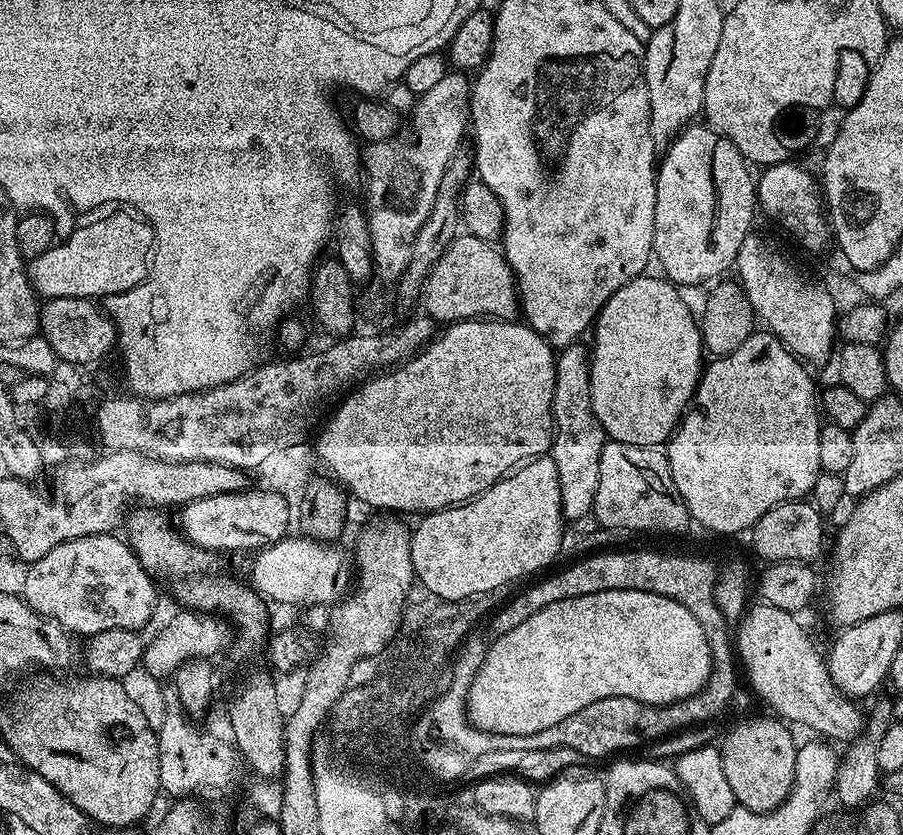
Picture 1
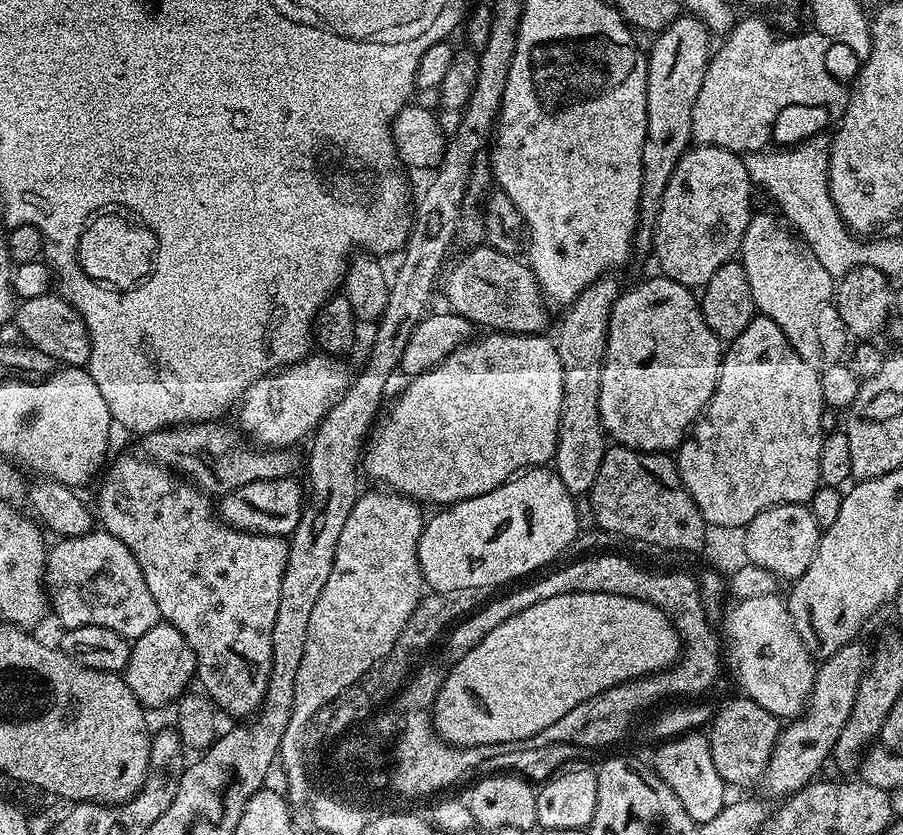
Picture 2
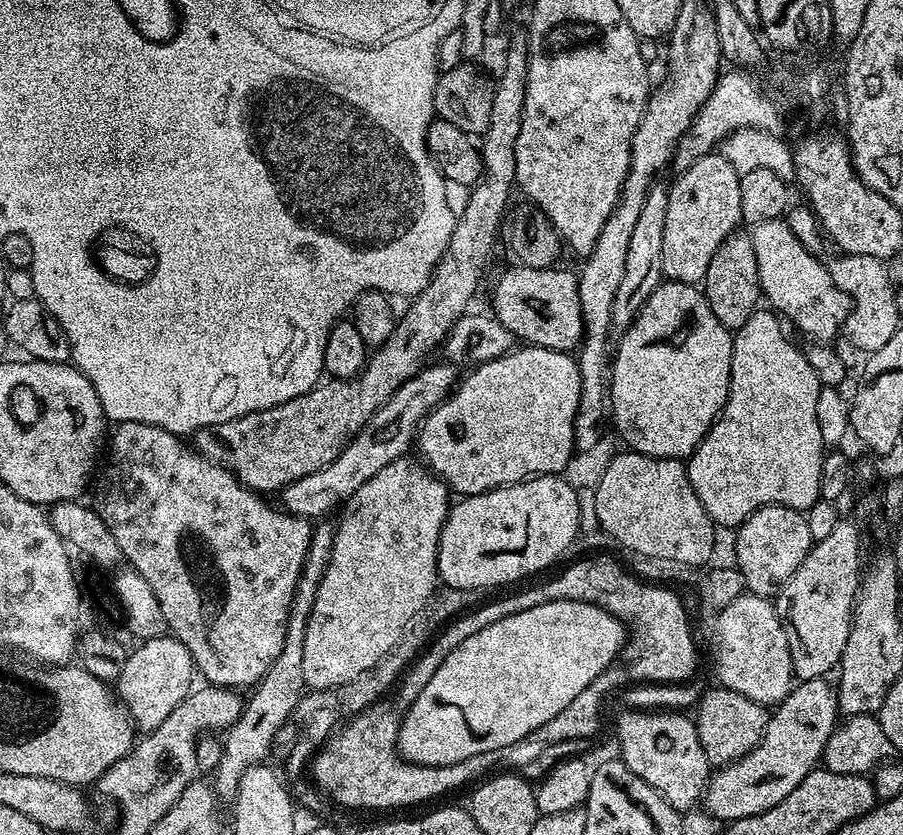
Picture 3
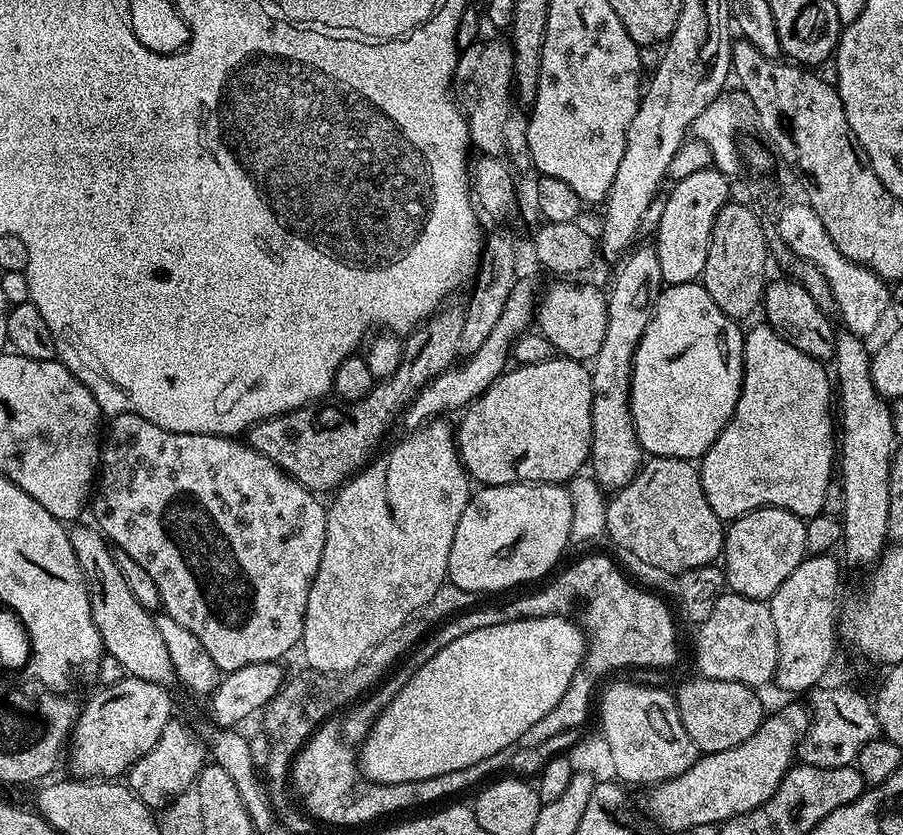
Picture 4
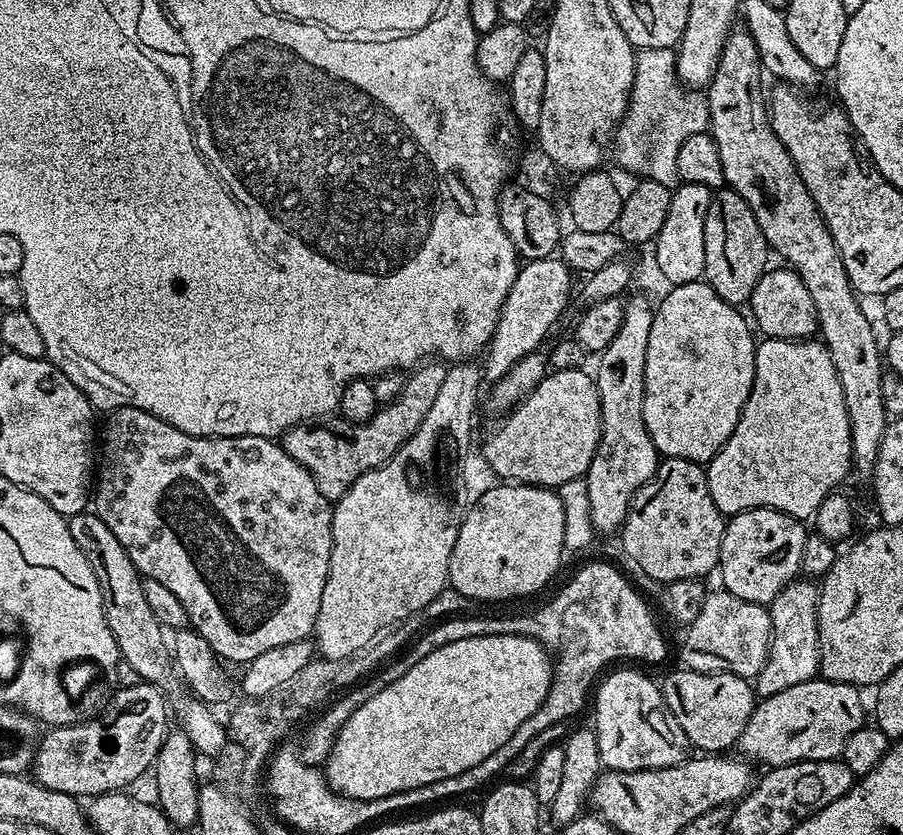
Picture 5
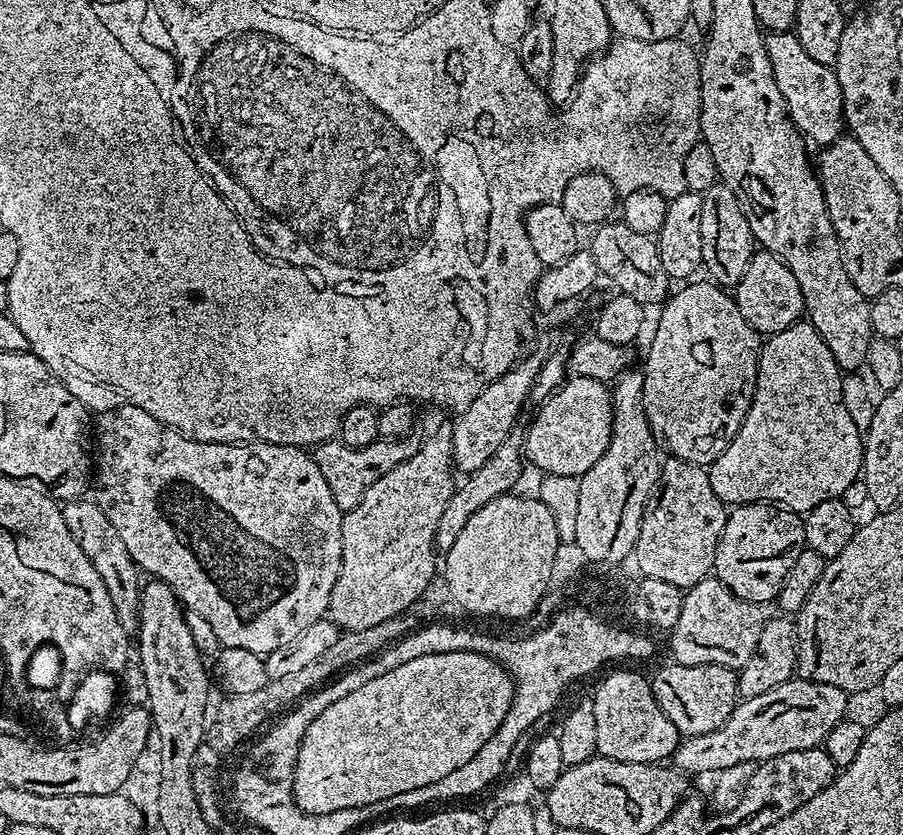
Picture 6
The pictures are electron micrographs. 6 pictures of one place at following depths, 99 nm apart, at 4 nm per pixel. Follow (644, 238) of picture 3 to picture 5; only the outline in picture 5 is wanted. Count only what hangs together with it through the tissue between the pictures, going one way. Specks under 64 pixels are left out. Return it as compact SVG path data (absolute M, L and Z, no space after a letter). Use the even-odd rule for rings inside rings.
M628 296L624 300L622 326L618 326L614 342L599 353L600 365L594 371L600 399L600 441L586 479L590 518L600 534L619 533L634 494L656 472L658 453L642 418L646 346L650 343L653 311L653 301L644 296Z

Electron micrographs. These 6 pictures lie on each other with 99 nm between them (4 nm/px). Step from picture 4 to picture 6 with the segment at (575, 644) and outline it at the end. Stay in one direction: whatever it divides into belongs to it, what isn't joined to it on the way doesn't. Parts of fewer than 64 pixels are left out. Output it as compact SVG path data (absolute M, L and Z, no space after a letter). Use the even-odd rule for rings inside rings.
M435 652L434 654L422 654L422 658L413 658L411 662L402 662L402 666L394 666L394 670L386 670L382 678L374 678L374 682L366 682L366 686L358 686L358 690L350 690L346 698L338 698L322 714L310 723L302 738L301 748L298 750L296 769L290 781L293 797L297 806L304 812L317 816L318 814L330 814L334 810L346 810L357 808L367 804L377 804L386 798L394 798L394 794L406 794L410 790L418 790L422 786L430 786L438 782L438 778L446 778L458 770L458 766L466 766L486 742L490 742L490 734L502 726L502 718L512 705L514 695L514 681L504 665L491 660L489 656L483 656L477 652Z

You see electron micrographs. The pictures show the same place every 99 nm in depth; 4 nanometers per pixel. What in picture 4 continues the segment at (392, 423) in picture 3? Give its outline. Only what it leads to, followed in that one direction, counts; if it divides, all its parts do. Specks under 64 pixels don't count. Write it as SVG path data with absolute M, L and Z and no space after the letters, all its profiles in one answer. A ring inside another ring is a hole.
M532 278L520 280L510 290L510 298L506 298L506 306L502 309L502 314L498 314L498 322L494 326L494 331L486 342L474 354L446 369L442 374L438 374L418 394L408 403L407 408L402 413L402 424L404 420L405 429L415 430L427 424L429 420L437 420L443 417L444 412L456 412L468 407L473 400L477 400L499 376L504 375L510 364L510 349L517 336L529 331L534 320L534 313L538 303L537 281Z

